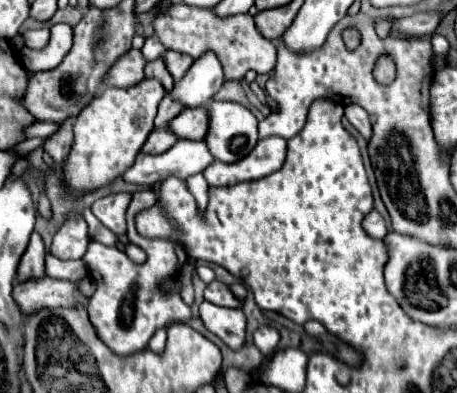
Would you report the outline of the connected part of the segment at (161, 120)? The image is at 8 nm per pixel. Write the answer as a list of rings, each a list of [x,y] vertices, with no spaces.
[[[165,97],[165,99],[159,103],[159,113],[157,113],[157,117],[155,117],[155,127],[167,127],[169,119],[175,117],[175,115],[179,115],[181,111],[183,111],[183,105],[181,105],[181,103],[177,103],[177,101],[171,99],[171,97]]]

